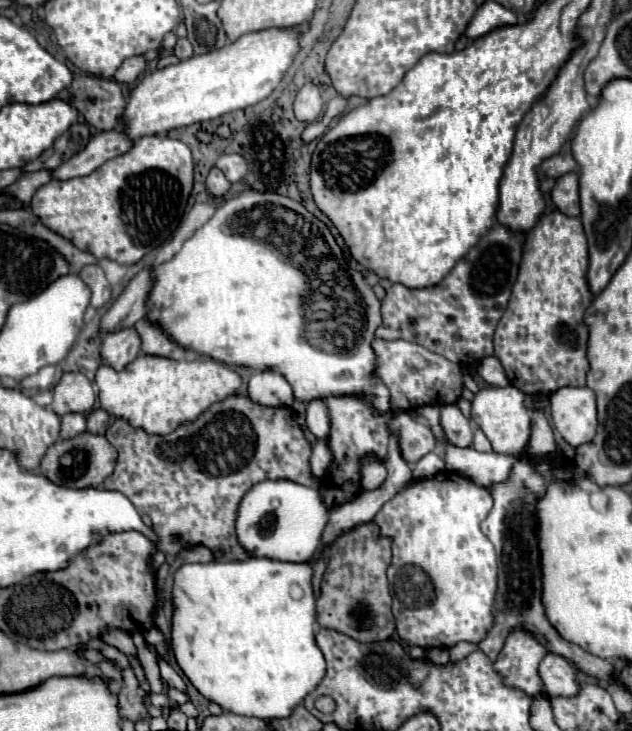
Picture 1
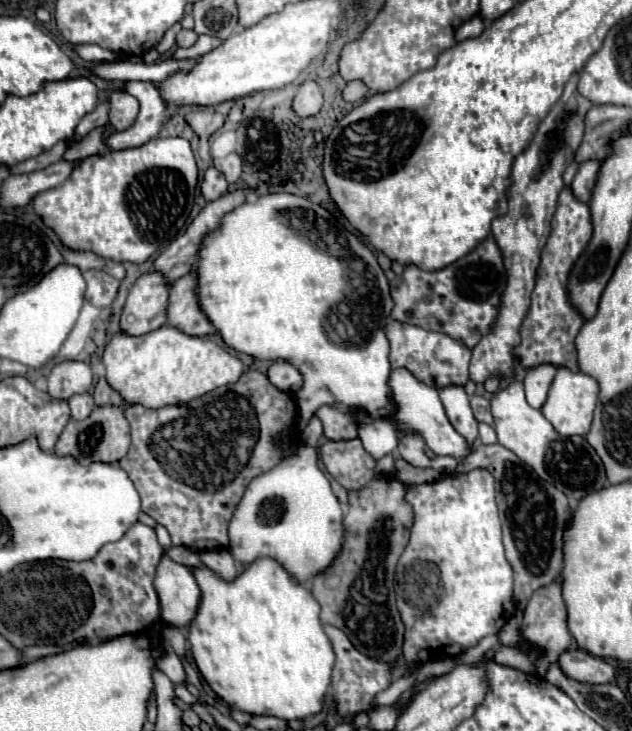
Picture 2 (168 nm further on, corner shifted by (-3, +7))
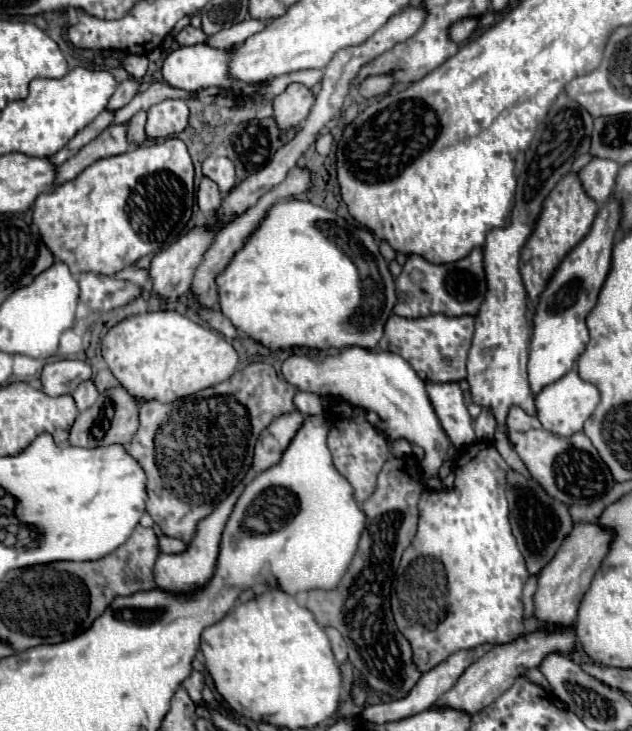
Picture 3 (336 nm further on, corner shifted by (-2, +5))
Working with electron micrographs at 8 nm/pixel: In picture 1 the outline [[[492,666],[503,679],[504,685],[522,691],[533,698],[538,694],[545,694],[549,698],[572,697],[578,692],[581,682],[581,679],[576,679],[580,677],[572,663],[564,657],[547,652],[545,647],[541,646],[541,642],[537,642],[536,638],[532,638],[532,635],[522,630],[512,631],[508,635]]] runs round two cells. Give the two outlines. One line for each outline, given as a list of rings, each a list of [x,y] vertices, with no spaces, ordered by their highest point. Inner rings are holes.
[[[512,631],[492,666],[503,679],[504,685],[534,698],[543,694],[538,666],[545,655],[545,647],[528,632]]]
[[[547,652],[540,660],[538,674],[542,680],[543,694],[552,697],[572,697],[578,692],[581,679],[577,669],[564,657]]]

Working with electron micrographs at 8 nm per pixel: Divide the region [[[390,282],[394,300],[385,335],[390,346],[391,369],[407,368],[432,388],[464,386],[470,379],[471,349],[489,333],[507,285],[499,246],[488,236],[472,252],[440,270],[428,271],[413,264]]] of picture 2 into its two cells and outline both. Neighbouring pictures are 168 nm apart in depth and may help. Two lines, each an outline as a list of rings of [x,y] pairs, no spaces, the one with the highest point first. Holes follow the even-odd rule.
[[[488,236],[472,252],[440,270],[428,271],[413,264],[390,282],[394,308],[390,319],[443,332],[472,349],[489,333],[500,307],[500,297],[507,285],[506,270],[499,246]]]
[[[392,319],[385,325],[384,332],[390,346],[388,359],[391,369],[407,368],[421,382],[438,391],[447,386],[464,386],[469,381],[472,351],[462,341],[455,340],[455,337],[447,333],[430,331]]]

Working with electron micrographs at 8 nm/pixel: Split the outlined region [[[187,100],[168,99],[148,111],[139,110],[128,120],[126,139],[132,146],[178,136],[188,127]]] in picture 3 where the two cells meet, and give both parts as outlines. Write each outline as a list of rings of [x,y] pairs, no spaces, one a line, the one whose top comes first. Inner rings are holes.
[[[168,99],[154,104],[147,111],[145,134],[148,142],[178,136],[188,127],[187,100]]]
[[[139,110],[128,120],[126,139],[132,146],[143,145],[148,142],[145,134],[147,111]]]

